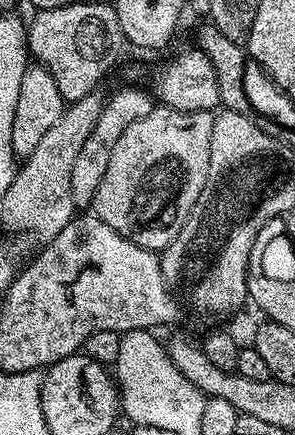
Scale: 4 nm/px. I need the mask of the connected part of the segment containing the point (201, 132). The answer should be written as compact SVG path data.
M156 107L144 119L136 119L124 135L120 135L116 147L112 147L112 159L104 179L92 202L92 213L120 235L127 237L141 248L163 251L168 248L188 219L189 212L196 204L200 191L210 170L210 152L212 151L212 123L214 113L204 111L176 111L165 107Z

